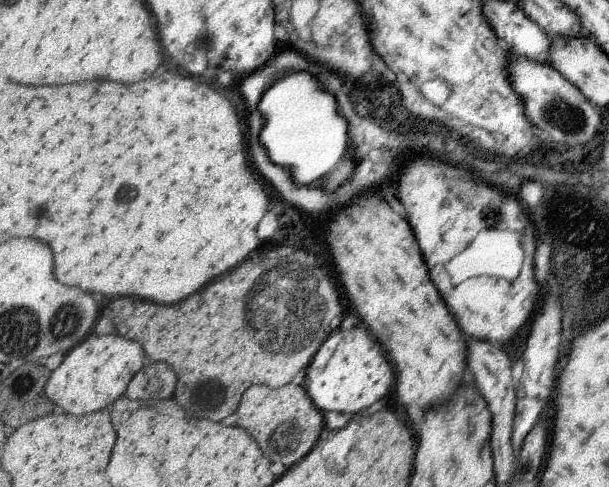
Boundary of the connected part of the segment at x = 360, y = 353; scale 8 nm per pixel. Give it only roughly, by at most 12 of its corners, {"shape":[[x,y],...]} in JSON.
{"shape":[[337,329],[306,367],[323,413],[356,414],[394,383],[366,329]]}

